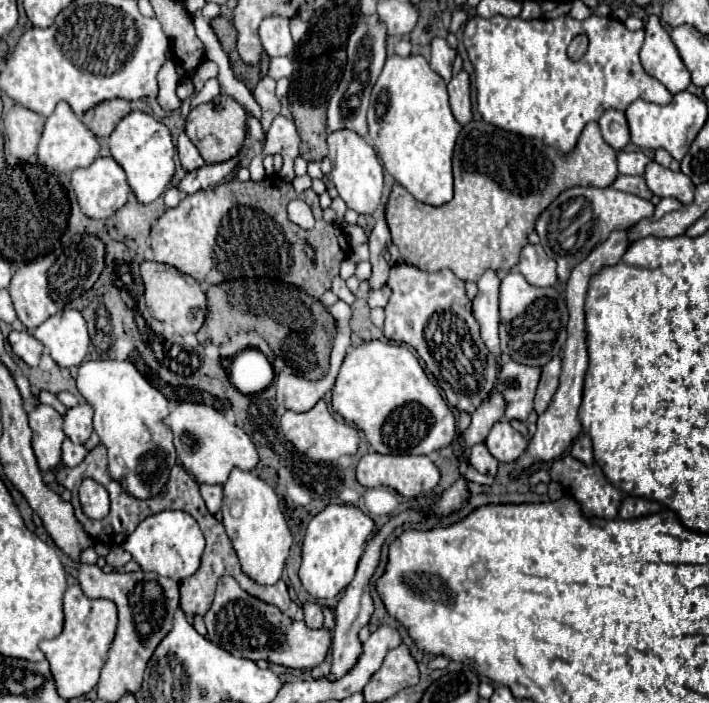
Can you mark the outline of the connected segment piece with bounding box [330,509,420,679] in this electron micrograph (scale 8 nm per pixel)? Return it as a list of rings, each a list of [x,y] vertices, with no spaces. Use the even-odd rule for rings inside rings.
[[[408,509],[408,511],[404,511],[404,513],[396,515],[396,517],[392,517],[392,519],[376,533],[376,537],[374,537],[372,541],[368,541],[368,547],[366,547],[366,551],[364,551],[364,555],[362,555],[362,559],[360,559],[360,563],[358,563],[358,571],[356,571],[352,583],[346,587],[342,599],[340,599],[338,605],[336,605],[336,629],[334,629],[334,635],[332,635],[334,659],[332,659],[330,679],[338,679],[338,677],[342,677],[344,673],[348,673],[348,671],[354,667],[356,659],[360,657],[360,653],[362,653],[362,643],[358,641],[358,631],[360,631],[360,627],[368,625],[368,619],[370,619],[370,615],[372,615],[372,611],[374,611],[368,583],[370,583],[370,577],[372,577],[372,573],[374,573],[376,565],[378,565],[382,541],[392,533],[394,527],[398,527],[398,525],[402,525],[402,523],[414,523],[414,521],[418,521],[418,519],[420,519],[420,513]]]

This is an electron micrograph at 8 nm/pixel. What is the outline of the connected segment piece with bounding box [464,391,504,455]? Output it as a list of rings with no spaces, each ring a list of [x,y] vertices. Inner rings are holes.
[[[492,391],[490,399],[484,401],[476,413],[472,415],[472,423],[470,427],[464,431],[464,441],[466,441],[466,447],[464,447],[464,453],[468,455],[468,449],[470,445],[474,443],[482,443],[488,435],[488,431],[492,429],[492,425],[496,421],[500,421],[504,415],[504,401],[502,401],[502,395]]]

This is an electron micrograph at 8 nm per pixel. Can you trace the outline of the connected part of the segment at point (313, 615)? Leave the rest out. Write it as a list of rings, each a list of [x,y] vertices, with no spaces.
[[[304,603],[304,621],[308,627],[322,627],[324,623],[324,615],[322,615],[322,609],[316,605],[316,603]]]

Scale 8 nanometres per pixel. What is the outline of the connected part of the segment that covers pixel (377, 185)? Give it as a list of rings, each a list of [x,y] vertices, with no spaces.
[[[338,129],[328,131],[328,157],[332,161],[332,181],[338,189],[338,195],[344,199],[348,209],[354,209],[356,213],[374,213],[374,209],[380,203],[384,181],[382,181],[382,165],[374,151],[374,147],[356,131],[350,129]]]

